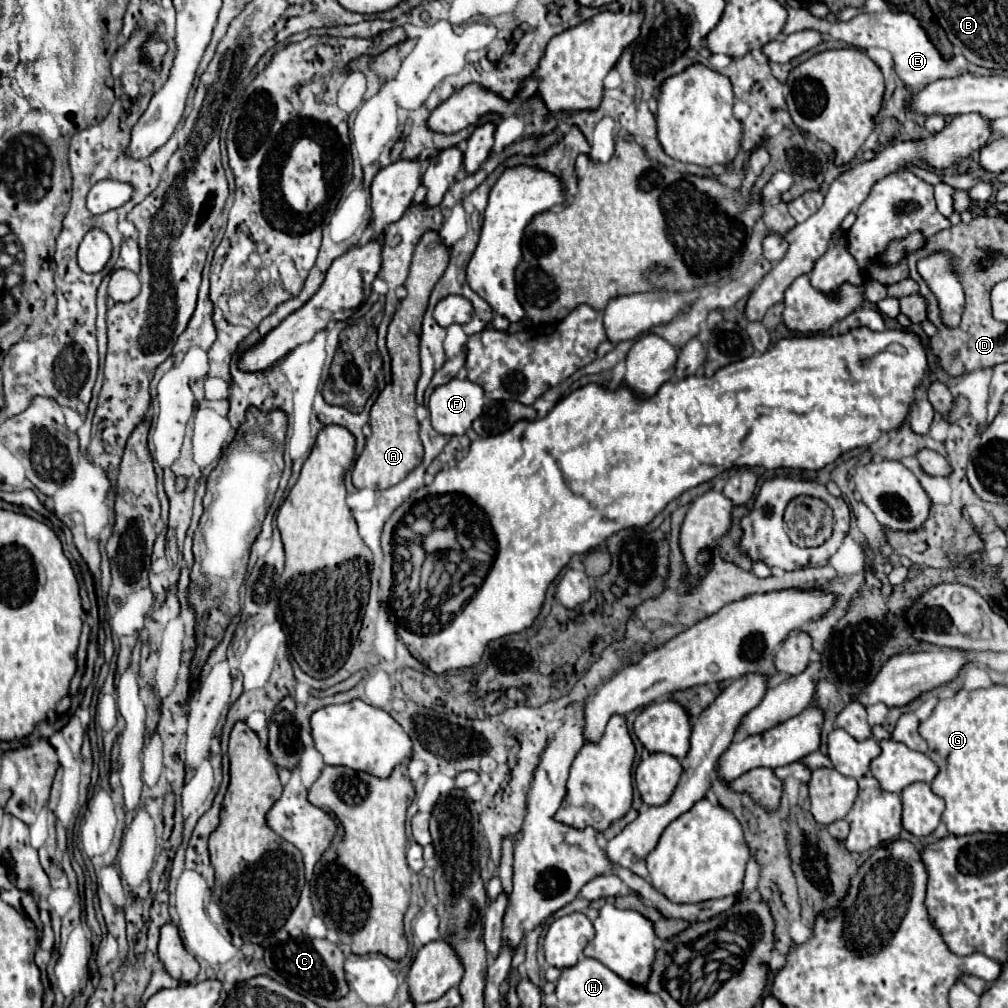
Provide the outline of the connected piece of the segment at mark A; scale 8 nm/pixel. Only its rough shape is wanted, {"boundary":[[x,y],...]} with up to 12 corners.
{"boundary":[[426,232],[388,326],[392,382],[370,410],[352,484],[386,490],[424,456],[418,342],[450,252]]}

